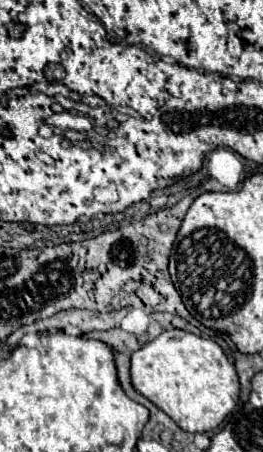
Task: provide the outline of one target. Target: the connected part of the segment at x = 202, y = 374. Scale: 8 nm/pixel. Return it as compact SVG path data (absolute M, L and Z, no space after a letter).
M170 329L132 353L130 379L138 393L162 409L180 429L204 433L216 429L236 407L240 385L222 347L184 329Z

